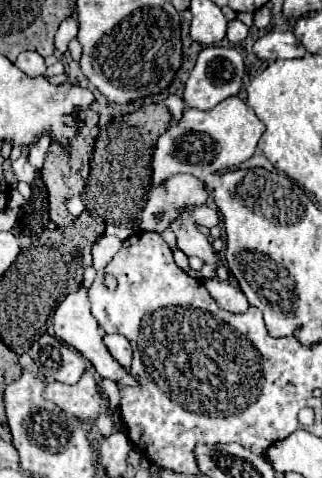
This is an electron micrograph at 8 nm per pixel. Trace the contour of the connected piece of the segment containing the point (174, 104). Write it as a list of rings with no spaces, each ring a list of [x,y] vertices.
[[[167,94],[167,96],[163,98],[163,104],[169,108],[169,112],[173,114],[173,120],[175,120],[175,122],[183,116],[185,106],[183,106],[183,100],[181,100],[179,96],[175,96],[175,94]]]

